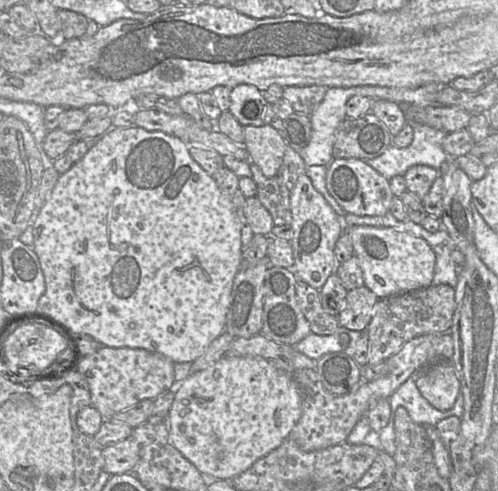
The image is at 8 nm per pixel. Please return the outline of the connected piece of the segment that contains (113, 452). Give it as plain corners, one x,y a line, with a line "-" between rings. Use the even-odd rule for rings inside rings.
131,437
103,447
104,470
114,474
134,473
140,457
141,447

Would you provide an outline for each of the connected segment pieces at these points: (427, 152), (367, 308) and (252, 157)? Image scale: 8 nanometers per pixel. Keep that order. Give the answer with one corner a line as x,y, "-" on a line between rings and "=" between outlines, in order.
409,120
408,123
413,128
413,140
409,146
399,148
391,145
378,157
364,160
387,180
403,176
414,165
441,170
450,159
442,147
448,133
415,121
=
365,286
348,291
345,308
337,316
339,325
353,331
366,330
378,300
=
270,125
243,126
244,145
249,153
249,162
260,167
267,178
279,171
286,150
280,133

